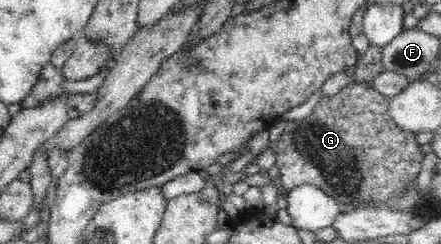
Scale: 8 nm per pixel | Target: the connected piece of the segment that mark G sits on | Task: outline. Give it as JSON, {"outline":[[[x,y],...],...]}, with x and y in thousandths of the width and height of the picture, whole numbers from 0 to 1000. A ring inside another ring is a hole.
{"outline":[[[798,332],[764,385],[730,393],[710,463],[694,484],[658,496],[619,598],[635,725],[628,746],[655,779],[685,754],[707,754],[751,803],[769,836],[791,848],[805,832],[837,836],[837,820],[878,820],[891,795],[918,795],[923,766],[946,730],[964,631],[941,574],[946,545],[914,533],[889,496],[880,463],[884,402],[846,357],[846,332]]]}

